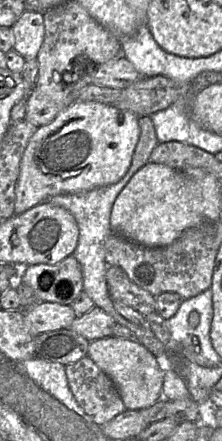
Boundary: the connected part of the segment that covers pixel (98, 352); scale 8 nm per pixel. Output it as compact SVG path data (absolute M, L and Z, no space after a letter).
M114 336L91 341L87 356L112 380L127 410L149 408L162 398L164 372L143 345Z

